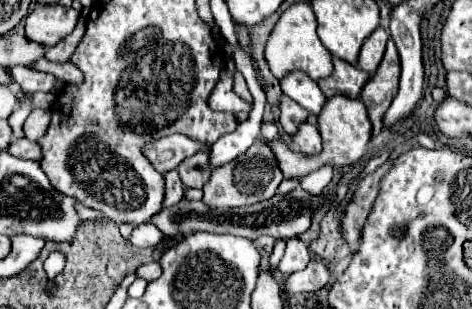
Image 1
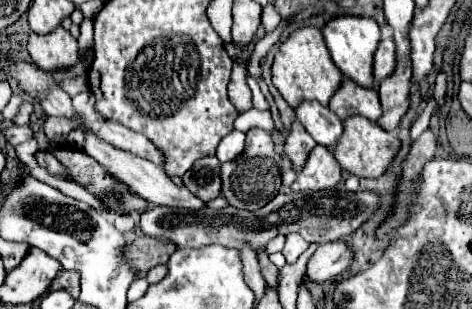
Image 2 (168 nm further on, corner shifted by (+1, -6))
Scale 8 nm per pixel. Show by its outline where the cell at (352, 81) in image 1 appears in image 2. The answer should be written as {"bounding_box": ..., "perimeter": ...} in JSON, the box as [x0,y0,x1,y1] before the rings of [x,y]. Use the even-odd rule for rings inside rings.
{"bounding_box":[328,78,382,120],"perimeter":[[[344,78],[344,82],[340,84],[340,90],[336,90],[328,108],[340,120],[354,116],[354,114],[360,114],[368,120],[378,120],[382,114],[378,92],[364,90],[364,86],[356,86],[356,82],[348,82],[348,78]]]}

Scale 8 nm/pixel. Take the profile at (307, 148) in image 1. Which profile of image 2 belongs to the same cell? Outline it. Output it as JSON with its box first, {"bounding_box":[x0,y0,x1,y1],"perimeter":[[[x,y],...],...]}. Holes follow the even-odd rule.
{"bounding_box":[290,146,342,192],"perimeter":[[[314,146],[312,154],[308,156],[308,162],[304,164],[304,170],[298,174],[290,188],[294,192],[330,190],[340,182],[340,178],[342,170],[340,164],[334,160],[332,150],[326,150],[324,146]]]}

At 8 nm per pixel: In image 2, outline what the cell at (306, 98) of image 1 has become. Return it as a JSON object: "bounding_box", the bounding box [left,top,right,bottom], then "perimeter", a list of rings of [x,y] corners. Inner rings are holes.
{"bounding_box":[294,102,342,148],"perimeter":[[[300,102],[294,112],[298,122],[318,144],[334,148],[336,140],[342,134],[342,122],[340,118],[336,118],[336,114],[332,114],[330,108],[320,106],[320,102]]]}

